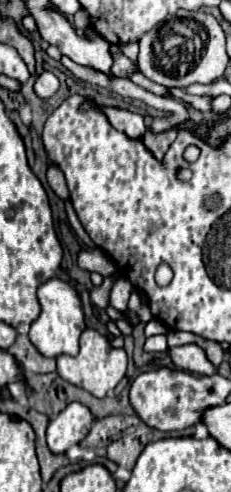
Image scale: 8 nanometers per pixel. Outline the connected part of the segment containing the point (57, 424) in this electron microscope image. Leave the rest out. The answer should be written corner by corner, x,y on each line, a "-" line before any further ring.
72,402
64,412
60,412
54,420
50,420
46,430
48,448
54,454
64,454
70,446
82,442
92,428
92,414
84,404

